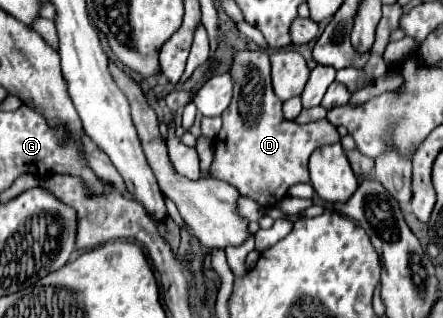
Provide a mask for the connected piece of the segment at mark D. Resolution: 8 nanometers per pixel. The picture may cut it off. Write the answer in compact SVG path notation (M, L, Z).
M241 51L235 55L231 75L235 79L233 101L223 113L223 131L215 139L215 157L209 177L223 179L237 187L241 197L257 201L261 207L277 205L291 185L309 183L309 155L329 143L339 143L337 129L327 121L299 125L283 117L283 101L271 87L271 63L267 51Z

